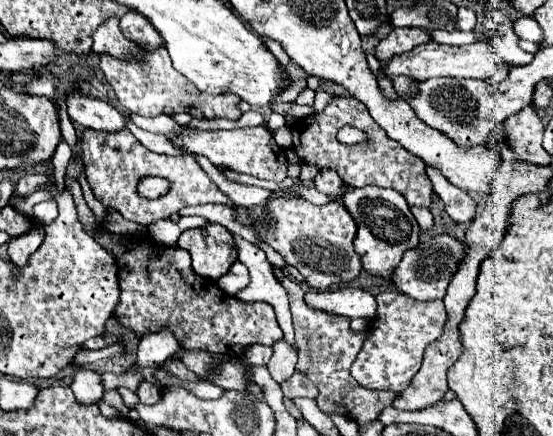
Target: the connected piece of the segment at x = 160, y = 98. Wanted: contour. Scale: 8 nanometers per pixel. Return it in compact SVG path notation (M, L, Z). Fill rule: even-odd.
M163 47L163 55L157 51L139 51L135 53L139 63L125 61L117 57L101 57L101 69L107 79L107 83L113 87L117 101L129 109L131 113L143 115L143 117L157 117L161 113L175 115L175 113L189 113L193 119L217 119L225 117L231 121L237 121L241 117L239 103L241 99L235 93L221 93L221 95L207 95L199 93L191 81L187 81L181 73L177 73L171 65L171 57L167 49Z

